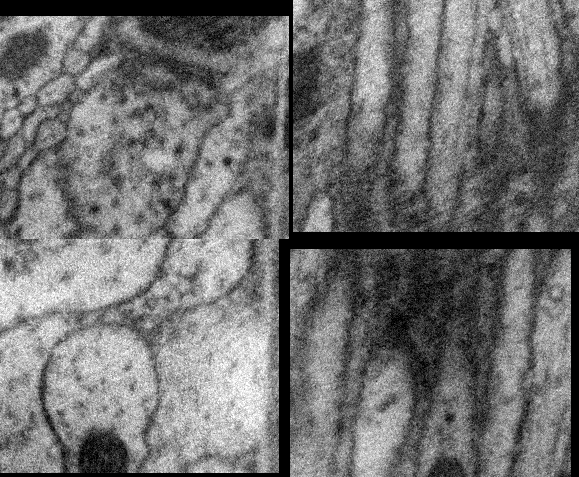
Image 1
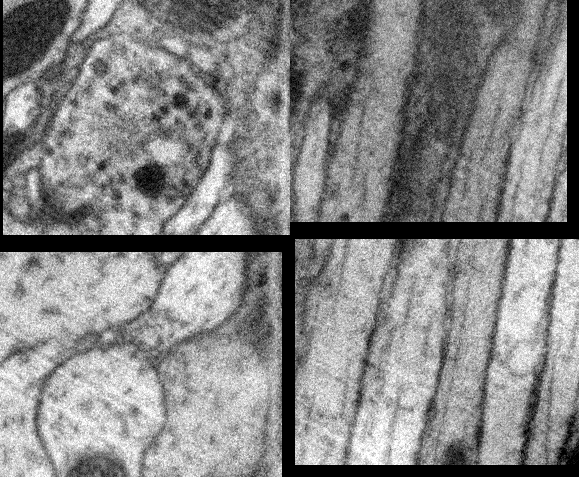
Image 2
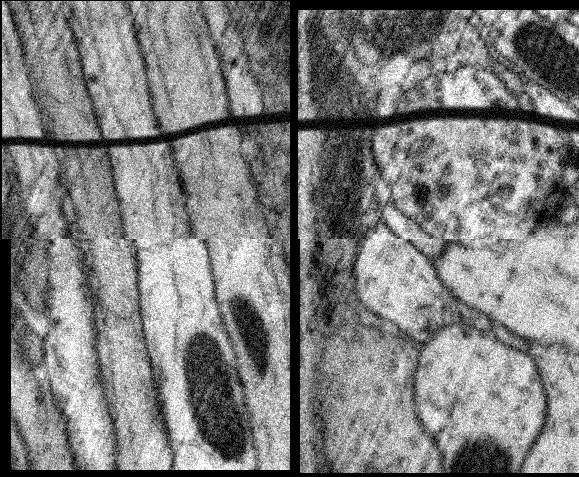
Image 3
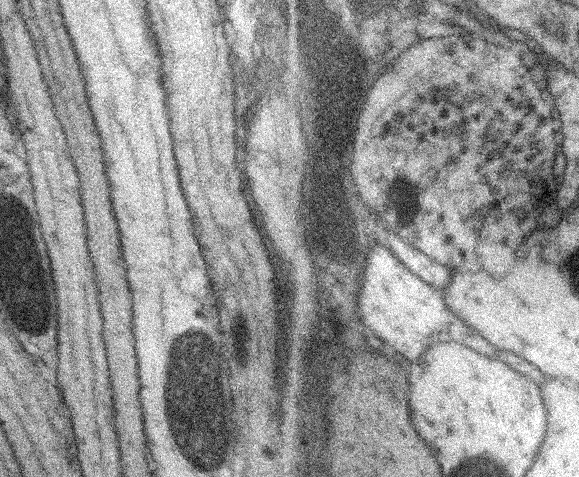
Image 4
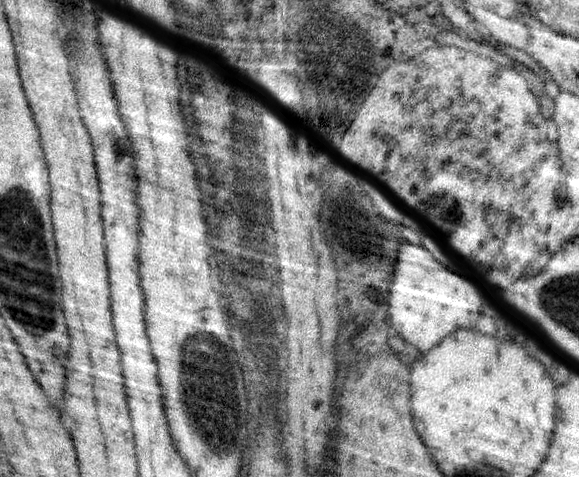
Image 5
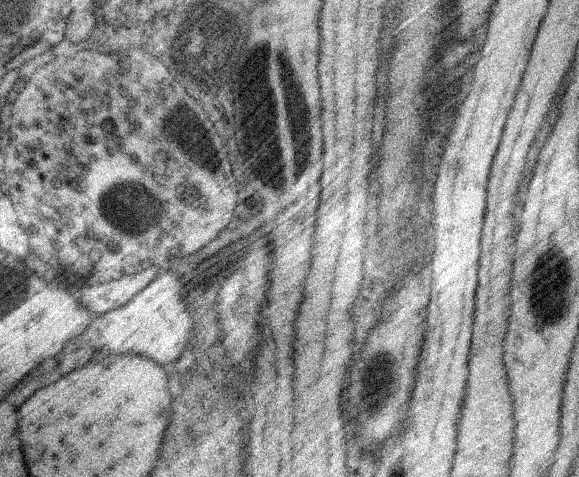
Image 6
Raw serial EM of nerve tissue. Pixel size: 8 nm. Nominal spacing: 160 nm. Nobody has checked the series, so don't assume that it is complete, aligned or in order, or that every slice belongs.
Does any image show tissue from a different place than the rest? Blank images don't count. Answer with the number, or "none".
none

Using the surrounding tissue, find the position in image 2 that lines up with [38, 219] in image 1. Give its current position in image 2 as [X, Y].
[45, 207]

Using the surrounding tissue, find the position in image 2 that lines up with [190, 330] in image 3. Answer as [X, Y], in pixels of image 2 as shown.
[403, 337]

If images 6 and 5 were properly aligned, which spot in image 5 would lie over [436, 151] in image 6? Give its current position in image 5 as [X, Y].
[151, 134]

